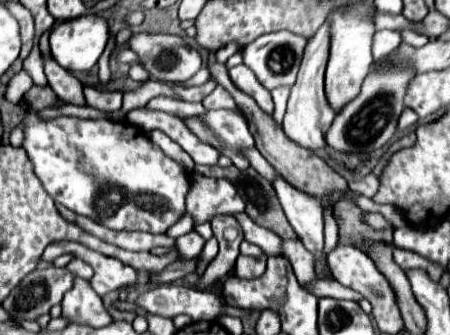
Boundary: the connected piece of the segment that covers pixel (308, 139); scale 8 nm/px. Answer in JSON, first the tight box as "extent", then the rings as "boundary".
{"extent":[283,21,335,151],"boundary":[[[325,21],[317,33],[307,41],[305,55],[301,61],[301,69],[297,75],[297,83],[291,87],[291,95],[287,101],[287,113],[283,119],[283,131],[289,139],[293,139],[301,147],[309,147],[315,151],[317,147],[325,147],[325,133],[331,127],[335,119],[335,111],[329,107],[323,91],[323,73],[327,65],[327,55],[329,55],[329,23]]]}

